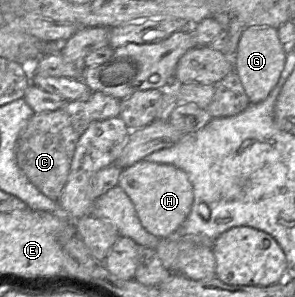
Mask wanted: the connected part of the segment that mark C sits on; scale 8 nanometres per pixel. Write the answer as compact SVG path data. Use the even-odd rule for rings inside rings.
M91 92L83 100L67 101L61 108L54 111L35 113L28 121L26 127L21 131L16 142L16 160L18 166L31 183L43 194L52 200L58 200L67 181L76 144L81 135L91 122L117 117L119 114L120 100L102 92Z

